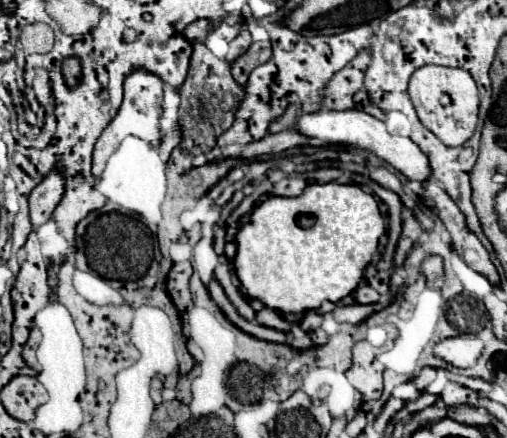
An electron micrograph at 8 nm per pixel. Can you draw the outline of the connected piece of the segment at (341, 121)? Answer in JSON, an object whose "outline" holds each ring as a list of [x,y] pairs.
{"outline":[[[322,109],[322,111],[312,113],[312,115],[302,113],[298,117],[298,131],[308,135],[308,137],[324,139],[324,141],[330,141],[330,143],[348,143],[348,145],[356,145],[360,149],[372,151],[374,155],[382,157],[392,167],[402,171],[406,177],[418,179],[420,183],[430,177],[430,167],[428,167],[426,155],[408,137],[400,137],[400,135],[388,133],[388,129],[386,129],[386,125],[382,121],[370,117],[364,111],[358,111],[358,109],[348,109],[348,111],[328,111],[328,109]]]}

